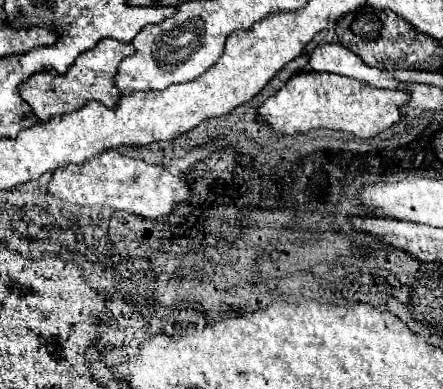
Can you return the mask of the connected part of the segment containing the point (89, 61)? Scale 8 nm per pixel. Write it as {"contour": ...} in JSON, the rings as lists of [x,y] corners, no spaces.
{"contour":[[[106,37],[98,41],[92,49],[82,53],[62,77],[52,69],[42,69],[40,73],[34,73],[28,81],[20,85],[20,97],[32,107],[32,113],[36,115],[38,121],[50,119],[56,113],[62,115],[78,111],[88,101],[100,101],[106,107],[114,107],[116,101],[120,99],[120,91],[116,91],[116,87],[112,85],[112,77],[116,75],[120,61],[130,55],[130,49],[132,49],[130,43],[120,43],[116,39]]]}

